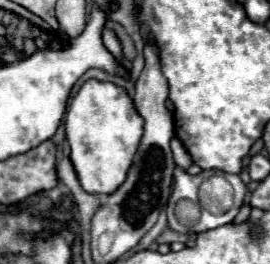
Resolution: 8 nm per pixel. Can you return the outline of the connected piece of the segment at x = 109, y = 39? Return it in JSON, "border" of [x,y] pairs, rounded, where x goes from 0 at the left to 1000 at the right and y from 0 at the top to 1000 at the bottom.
{"border":[[[381,106],[381,167],[419,205],[433,242],[456,242],[456,182],[448,182],[448,159],[441,159],[441,144],[433,144],[433,129],[419,114]]]}

